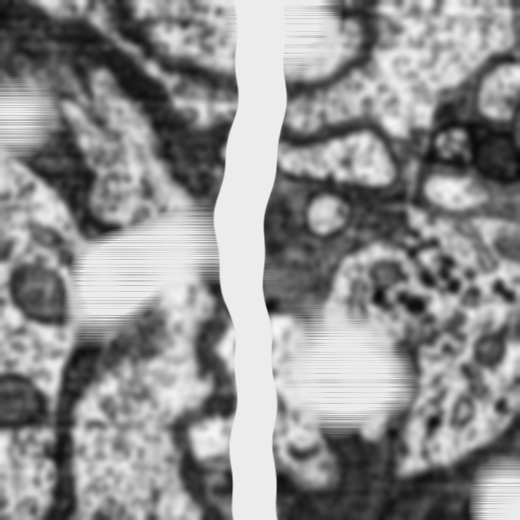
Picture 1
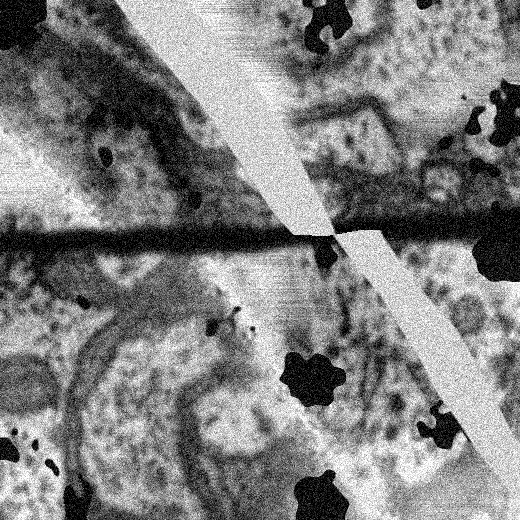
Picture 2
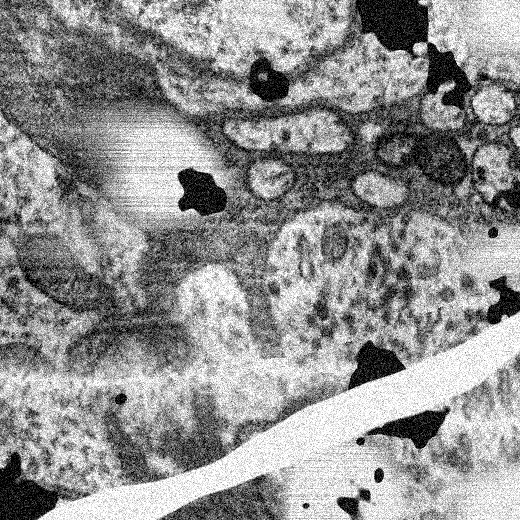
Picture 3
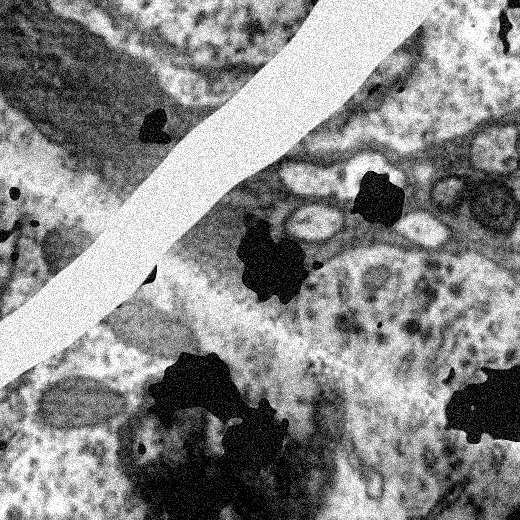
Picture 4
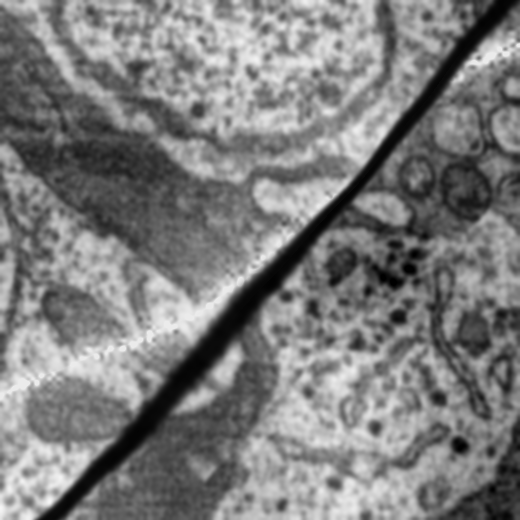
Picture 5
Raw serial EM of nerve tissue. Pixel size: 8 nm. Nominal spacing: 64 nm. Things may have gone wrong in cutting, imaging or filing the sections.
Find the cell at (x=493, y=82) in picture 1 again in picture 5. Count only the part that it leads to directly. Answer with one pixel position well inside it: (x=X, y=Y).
(x=458, y=130)

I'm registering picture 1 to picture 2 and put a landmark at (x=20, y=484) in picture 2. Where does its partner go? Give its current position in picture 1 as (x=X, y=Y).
(x=18, y=500)

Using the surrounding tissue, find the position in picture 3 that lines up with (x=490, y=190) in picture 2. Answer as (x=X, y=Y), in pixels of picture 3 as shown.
(x=445, y=150)

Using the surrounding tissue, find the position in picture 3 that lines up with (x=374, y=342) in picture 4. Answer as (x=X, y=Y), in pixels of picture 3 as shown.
(x=339, y=325)

